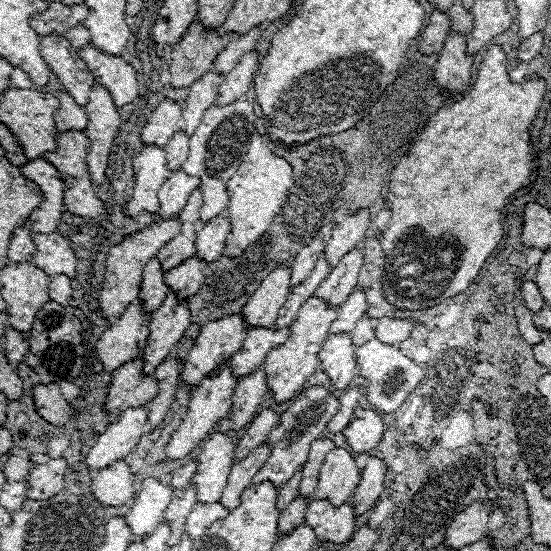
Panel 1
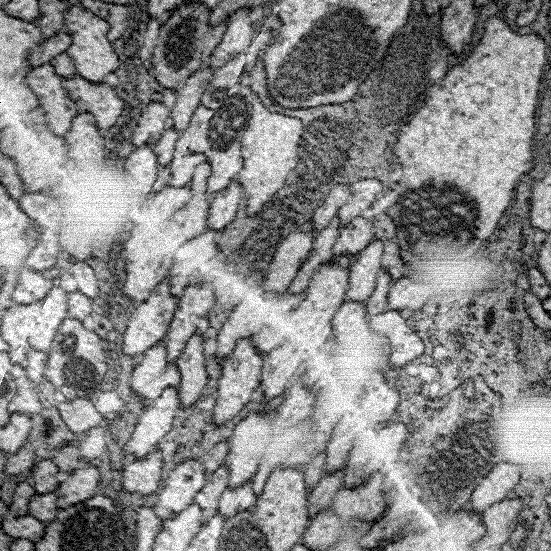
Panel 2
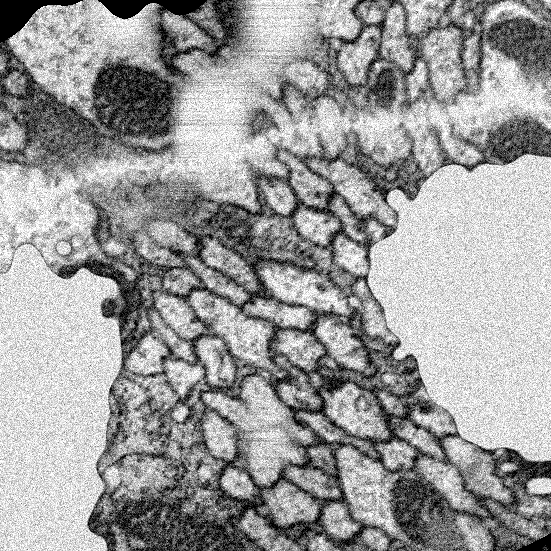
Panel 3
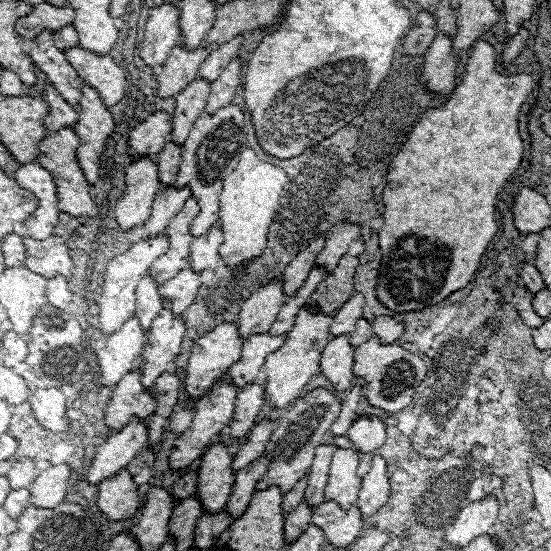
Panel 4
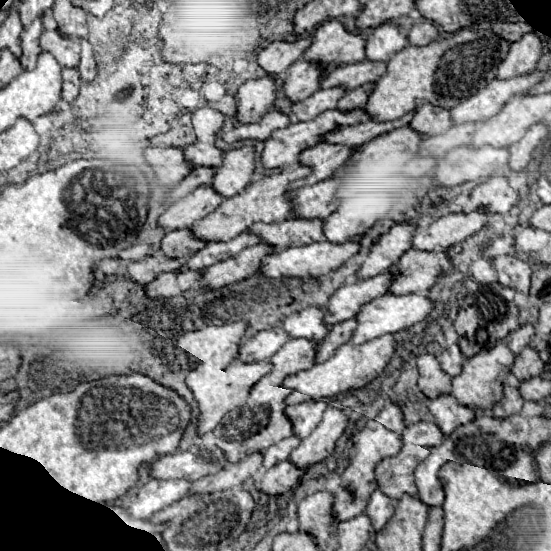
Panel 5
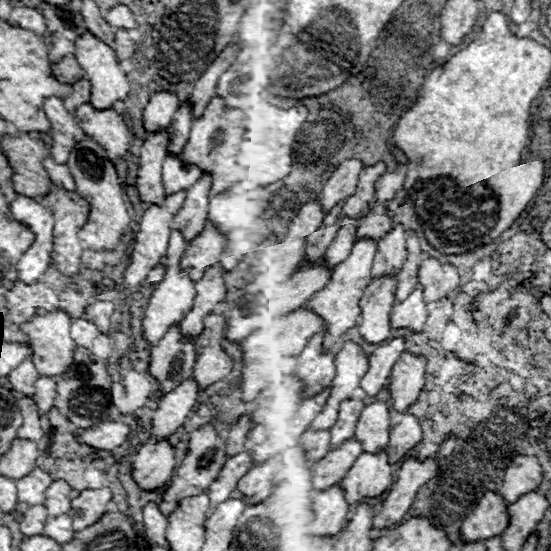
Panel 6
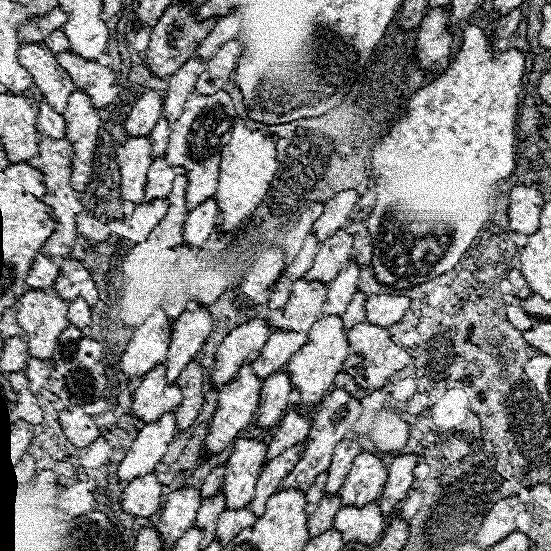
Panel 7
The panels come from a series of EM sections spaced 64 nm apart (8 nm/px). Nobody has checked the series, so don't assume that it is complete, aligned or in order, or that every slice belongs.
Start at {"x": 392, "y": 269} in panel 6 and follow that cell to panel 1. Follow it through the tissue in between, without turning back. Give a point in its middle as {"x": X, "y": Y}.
{"x": 354, "y": 308}

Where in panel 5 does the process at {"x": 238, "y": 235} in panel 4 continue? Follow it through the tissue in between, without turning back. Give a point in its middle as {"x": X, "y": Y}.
{"x": 221, "y": 382}

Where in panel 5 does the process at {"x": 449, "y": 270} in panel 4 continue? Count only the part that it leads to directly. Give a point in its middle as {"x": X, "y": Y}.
{"x": 37, "y": 245}

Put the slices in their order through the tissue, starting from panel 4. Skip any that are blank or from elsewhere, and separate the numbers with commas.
4, 1, 7, 2, 5, 3, 6

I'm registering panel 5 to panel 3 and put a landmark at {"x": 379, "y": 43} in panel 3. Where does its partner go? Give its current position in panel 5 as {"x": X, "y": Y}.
{"x": 339, "y": 529}

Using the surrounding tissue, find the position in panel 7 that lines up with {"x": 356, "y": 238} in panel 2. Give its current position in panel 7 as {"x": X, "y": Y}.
{"x": 338, "y": 246}

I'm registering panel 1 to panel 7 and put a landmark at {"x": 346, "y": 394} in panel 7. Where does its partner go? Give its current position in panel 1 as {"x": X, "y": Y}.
{"x": 325, "y": 386}

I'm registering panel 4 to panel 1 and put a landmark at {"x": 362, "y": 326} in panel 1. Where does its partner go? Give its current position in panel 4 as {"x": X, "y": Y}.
{"x": 364, "y": 322}

